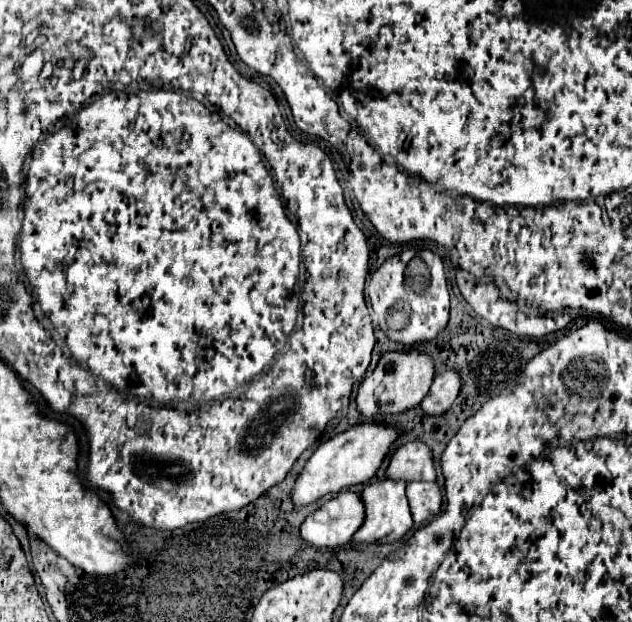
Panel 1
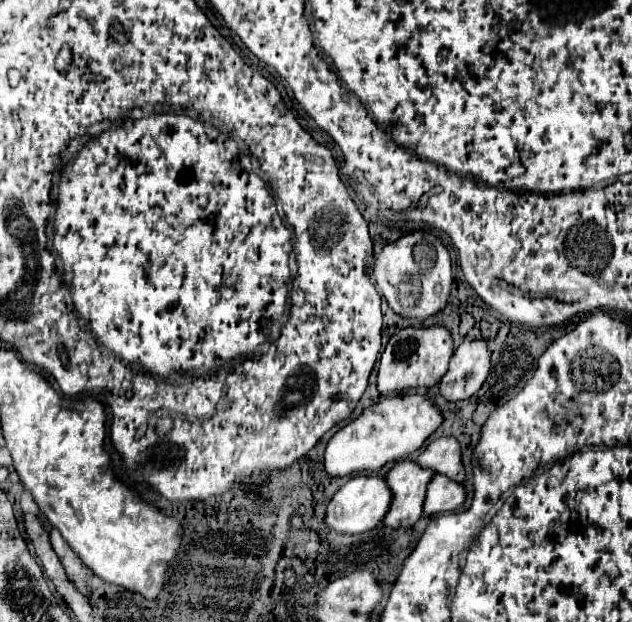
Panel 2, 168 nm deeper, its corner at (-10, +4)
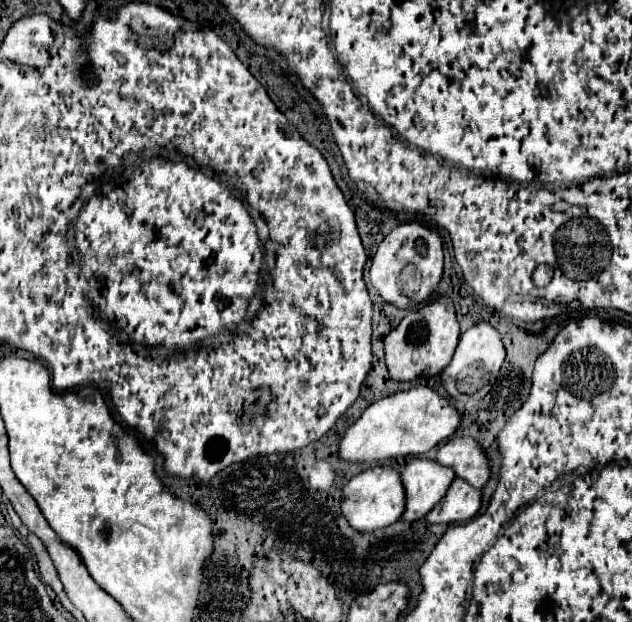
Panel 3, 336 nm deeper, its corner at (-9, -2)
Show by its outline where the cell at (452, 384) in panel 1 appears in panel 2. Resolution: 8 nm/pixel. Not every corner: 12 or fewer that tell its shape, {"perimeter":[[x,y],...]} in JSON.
{"perimeter":[[482,339],[464,341],[440,381],[446,401],[472,397],[490,373]]}

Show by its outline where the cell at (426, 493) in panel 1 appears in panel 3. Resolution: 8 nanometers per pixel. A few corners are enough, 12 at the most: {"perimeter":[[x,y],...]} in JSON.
{"perimeter":[[455,479],[425,515],[429,523],[461,523],[481,507],[481,491]]}

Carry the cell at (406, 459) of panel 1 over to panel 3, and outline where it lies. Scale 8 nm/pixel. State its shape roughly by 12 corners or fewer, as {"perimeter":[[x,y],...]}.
{"perimeter":[[471,437],[439,447],[435,461],[459,479],[483,487],[489,463]]}

